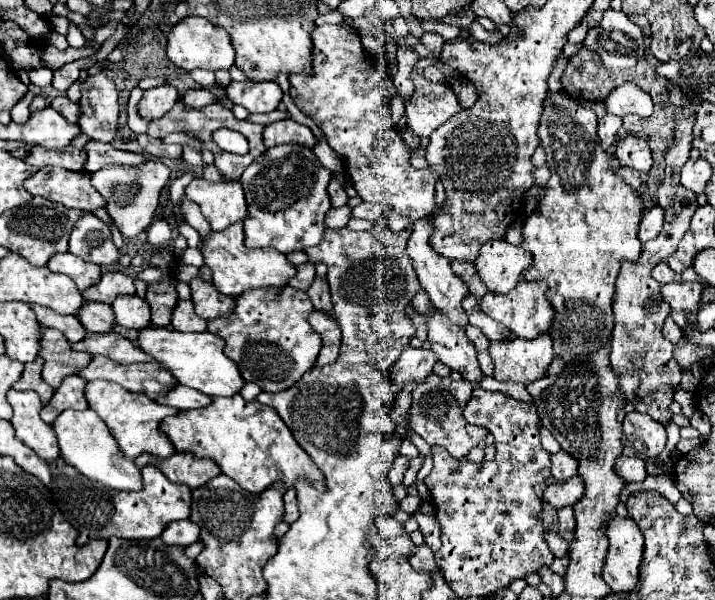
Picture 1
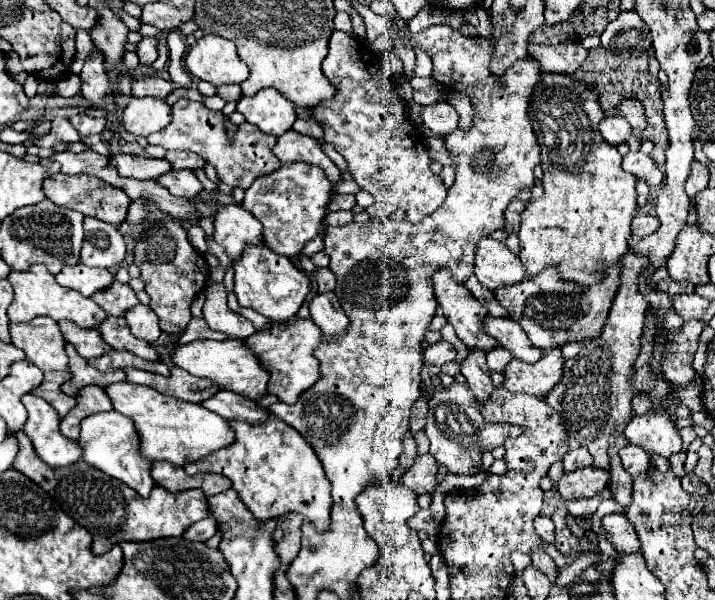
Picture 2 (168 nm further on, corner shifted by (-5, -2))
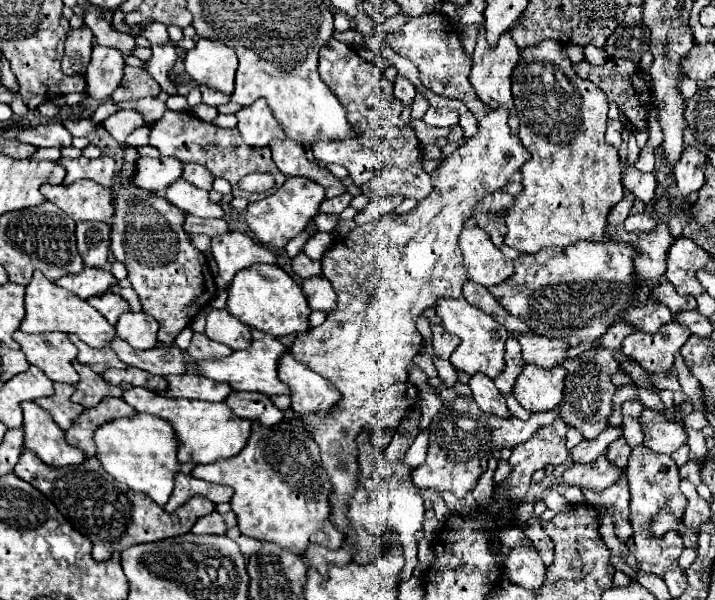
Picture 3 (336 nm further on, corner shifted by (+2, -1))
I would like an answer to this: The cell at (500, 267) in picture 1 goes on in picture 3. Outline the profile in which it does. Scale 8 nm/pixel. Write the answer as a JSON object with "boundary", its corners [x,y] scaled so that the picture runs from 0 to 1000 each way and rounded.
{"boundary":[[[674,380],[649,383],[643,393],[643,417],[657,467],[674,477],[694,477],[719,453],[719,437],[708,430]]]}

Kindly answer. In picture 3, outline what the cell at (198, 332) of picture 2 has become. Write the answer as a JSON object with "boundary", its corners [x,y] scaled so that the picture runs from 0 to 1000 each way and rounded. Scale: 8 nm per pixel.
{"boundary":[[[271,553],[269,560],[269,570],[266,570],[266,580],[263,580],[263,590],[269,593],[269,600],[280,600],[280,597],[291,597],[291,593],[302,593],[302,590],[310,590],[313,593],[322,587],[319,577],[308,573],[308,570],[299,570],[294,567],[288,557],[280,557],[280,553]]]}

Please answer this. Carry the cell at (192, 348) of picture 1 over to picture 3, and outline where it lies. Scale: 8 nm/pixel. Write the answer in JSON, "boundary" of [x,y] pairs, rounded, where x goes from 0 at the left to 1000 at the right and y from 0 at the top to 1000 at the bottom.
{"boundary":[[[352,547],[352,570],[344,583],[327,583],[322,593],[316,597],[285,597],[274,603],[274,617],[277,623],[302,633],[302,637],[316,637],[322,640],[324,650],[350,650],[350,653],[366,653],[372,660],[383,660],[383,657],[406,657],[403,643],[397,637],[389,633],[386,623],[386,603],[392,597],[392,590],[400,580],[380,560],[372,553],[364,553],[358,547]]]}

